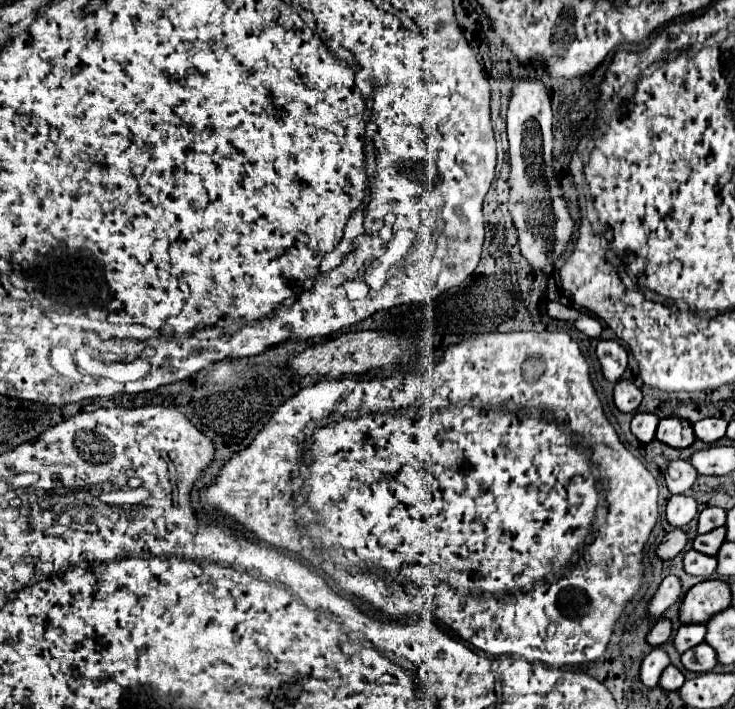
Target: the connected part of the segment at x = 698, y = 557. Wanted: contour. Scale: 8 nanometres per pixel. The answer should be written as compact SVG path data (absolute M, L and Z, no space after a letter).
M693 548L685 554L683 564L685 564L687 574L701 576L701 578L711 578L715 574L715 570L717 570L717 558L715 556L701 554L701 552L693 550Z

